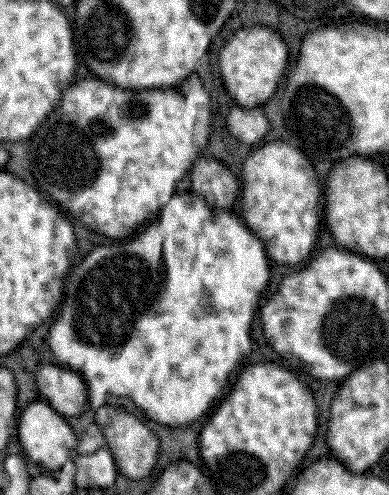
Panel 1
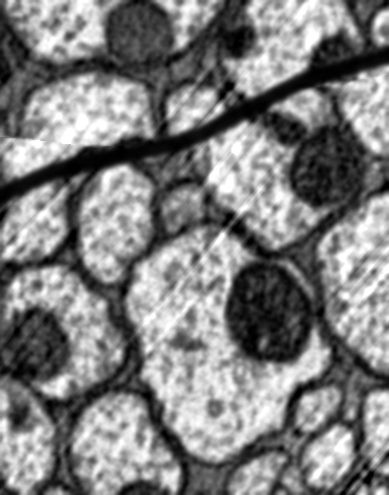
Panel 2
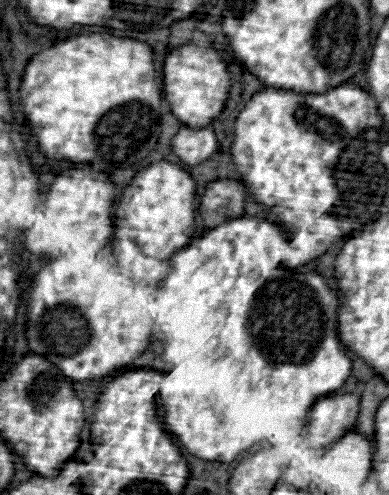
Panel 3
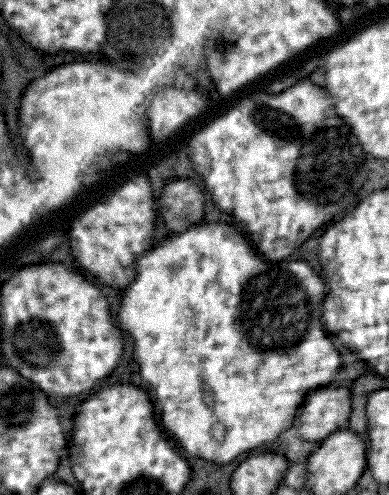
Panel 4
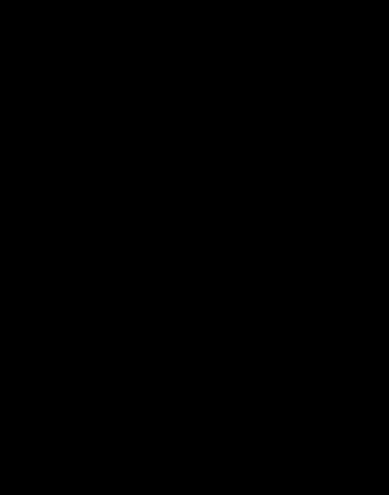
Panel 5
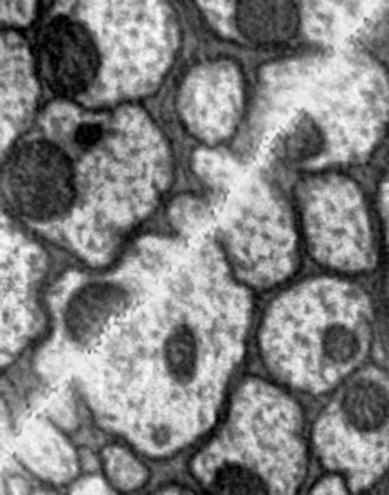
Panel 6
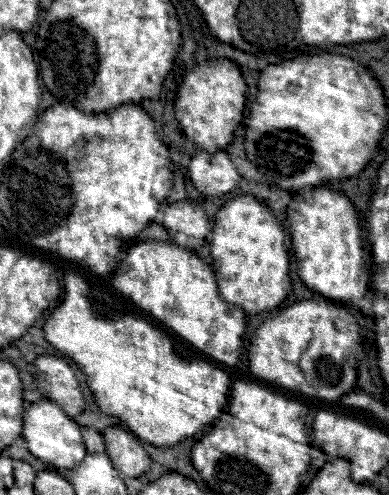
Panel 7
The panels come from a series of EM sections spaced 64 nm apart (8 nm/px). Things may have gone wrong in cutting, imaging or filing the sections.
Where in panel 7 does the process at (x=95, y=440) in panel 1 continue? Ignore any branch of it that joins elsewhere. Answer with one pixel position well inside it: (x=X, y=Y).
(x=94, y=444)

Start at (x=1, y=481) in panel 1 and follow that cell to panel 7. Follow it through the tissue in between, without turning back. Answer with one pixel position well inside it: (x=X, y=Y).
(x=0, y=472)

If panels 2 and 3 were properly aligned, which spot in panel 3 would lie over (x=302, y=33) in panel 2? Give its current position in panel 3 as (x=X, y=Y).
(x=304, y=1)

